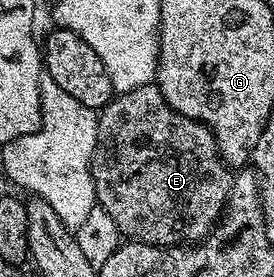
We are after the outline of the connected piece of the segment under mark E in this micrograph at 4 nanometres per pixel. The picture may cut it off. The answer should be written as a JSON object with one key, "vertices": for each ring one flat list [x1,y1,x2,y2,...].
{"vertices":[[151,85,115,94,109,105,101,108,98,115,98,144,94,150,94,160,90,163,90,176,94,179,94,198,97,206,104,208,108,217,112,217,112,221,116,221,119,232,127,240,151,243,158,247,176,247,179,245,197,245,213,232,215,224,222,219,227,208,232,171,222,159,217,142,209,128,203,123,189,119,188,116,181,115,165,100,161,89,156,85]]}

